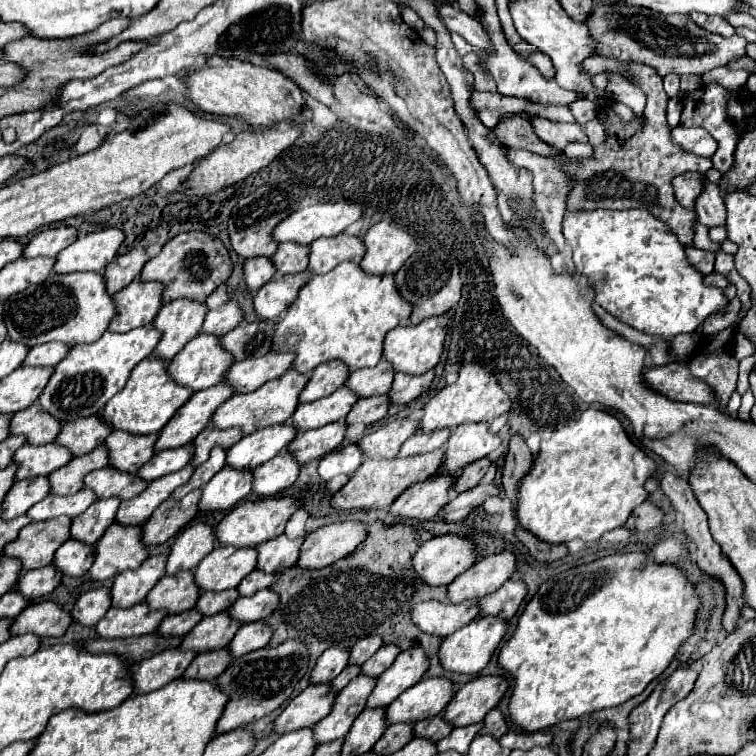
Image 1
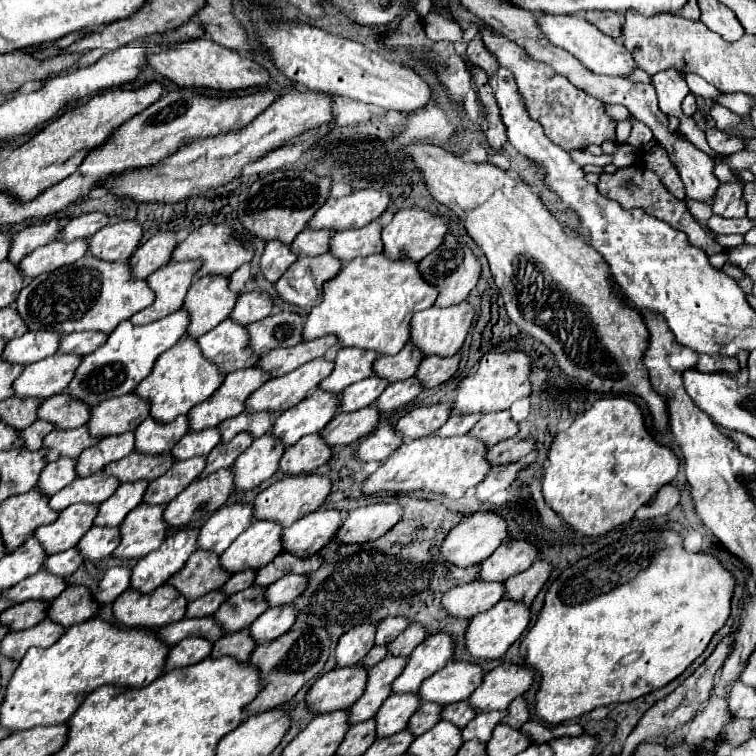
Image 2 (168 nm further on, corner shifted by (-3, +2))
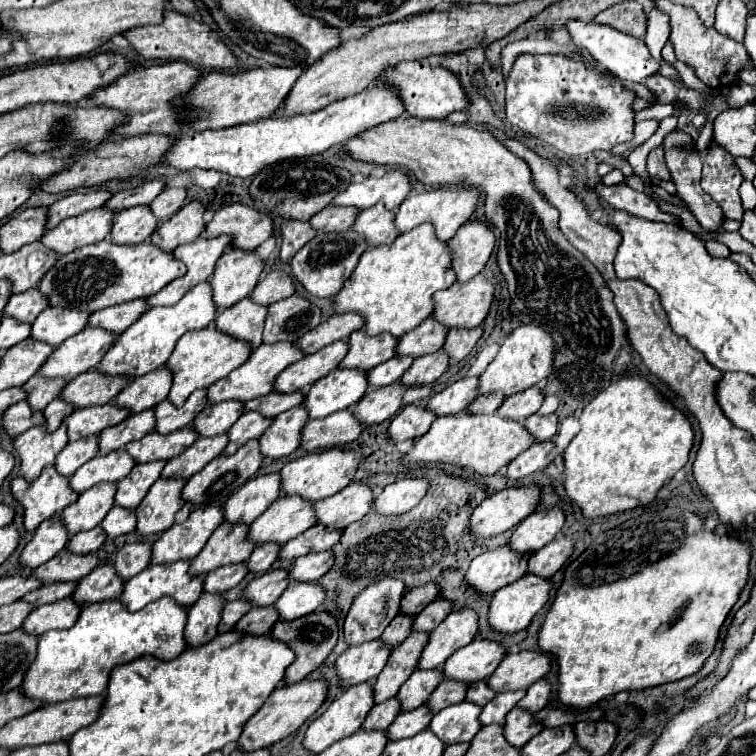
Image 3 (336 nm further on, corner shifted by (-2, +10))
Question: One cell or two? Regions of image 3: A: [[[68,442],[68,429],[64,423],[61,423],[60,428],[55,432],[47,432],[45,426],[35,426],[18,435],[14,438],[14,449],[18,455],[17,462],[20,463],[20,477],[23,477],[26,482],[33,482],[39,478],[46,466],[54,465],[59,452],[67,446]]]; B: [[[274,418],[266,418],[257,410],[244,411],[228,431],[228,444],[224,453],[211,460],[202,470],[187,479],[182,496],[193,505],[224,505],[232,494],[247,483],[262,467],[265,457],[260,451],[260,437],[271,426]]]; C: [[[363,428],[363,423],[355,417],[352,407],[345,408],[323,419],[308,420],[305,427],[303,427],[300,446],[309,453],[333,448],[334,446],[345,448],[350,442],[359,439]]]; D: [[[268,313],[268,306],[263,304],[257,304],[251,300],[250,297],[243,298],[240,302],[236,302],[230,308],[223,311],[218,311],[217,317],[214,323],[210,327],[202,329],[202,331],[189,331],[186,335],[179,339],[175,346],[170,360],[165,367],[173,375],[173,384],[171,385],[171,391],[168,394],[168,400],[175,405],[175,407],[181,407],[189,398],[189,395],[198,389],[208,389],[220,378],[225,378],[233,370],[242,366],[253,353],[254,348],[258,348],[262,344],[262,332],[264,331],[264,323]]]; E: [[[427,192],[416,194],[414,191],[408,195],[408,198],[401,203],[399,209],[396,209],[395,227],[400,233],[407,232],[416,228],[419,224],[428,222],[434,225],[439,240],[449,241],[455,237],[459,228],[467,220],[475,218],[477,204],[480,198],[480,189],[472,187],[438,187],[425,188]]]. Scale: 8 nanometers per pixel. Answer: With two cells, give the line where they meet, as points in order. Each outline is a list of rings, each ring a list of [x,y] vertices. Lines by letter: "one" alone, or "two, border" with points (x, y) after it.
A: one
B: two, border (259, 438), (251, 438), (233, 453), (223, 454)
C: one
D: two, border (213, 324), (229, 335), (246, 340), (253, 349)
E: one

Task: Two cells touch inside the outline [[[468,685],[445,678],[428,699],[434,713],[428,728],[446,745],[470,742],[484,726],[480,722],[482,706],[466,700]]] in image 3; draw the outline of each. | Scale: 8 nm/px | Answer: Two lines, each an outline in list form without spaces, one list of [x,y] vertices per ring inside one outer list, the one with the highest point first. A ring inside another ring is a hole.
[[[445,678],[431,694],[427,705],[433,713],[466,699],[468,683]]]
[[[465,699],[451,706],[446,706],[446,708],[443,708],[440,712],[434,713],[428,728],[432,729],[433,733],[446,745],[470,742],[484,726],[483,723],[480,722],[480,714],[482,711],[482,706]]]

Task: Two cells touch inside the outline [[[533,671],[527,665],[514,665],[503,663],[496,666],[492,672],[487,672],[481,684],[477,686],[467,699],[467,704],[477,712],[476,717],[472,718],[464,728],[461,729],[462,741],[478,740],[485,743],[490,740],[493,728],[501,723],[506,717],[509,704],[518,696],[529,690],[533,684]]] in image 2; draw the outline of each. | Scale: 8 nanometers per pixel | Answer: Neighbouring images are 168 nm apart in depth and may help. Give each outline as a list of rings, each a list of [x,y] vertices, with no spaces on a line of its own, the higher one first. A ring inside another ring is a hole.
[[[504,662],[484,675],[481,684],[467,699],[467,704],[477,714],[507,710],[515,698],[529,690],[533,674],[527,665]]]
[[[507,710],[476,714],[476,717],[472,718],[461,729],[462,741],[478,740],[481,743],[488,742],[492,736],[493,728],[496,728],[506,715]]]

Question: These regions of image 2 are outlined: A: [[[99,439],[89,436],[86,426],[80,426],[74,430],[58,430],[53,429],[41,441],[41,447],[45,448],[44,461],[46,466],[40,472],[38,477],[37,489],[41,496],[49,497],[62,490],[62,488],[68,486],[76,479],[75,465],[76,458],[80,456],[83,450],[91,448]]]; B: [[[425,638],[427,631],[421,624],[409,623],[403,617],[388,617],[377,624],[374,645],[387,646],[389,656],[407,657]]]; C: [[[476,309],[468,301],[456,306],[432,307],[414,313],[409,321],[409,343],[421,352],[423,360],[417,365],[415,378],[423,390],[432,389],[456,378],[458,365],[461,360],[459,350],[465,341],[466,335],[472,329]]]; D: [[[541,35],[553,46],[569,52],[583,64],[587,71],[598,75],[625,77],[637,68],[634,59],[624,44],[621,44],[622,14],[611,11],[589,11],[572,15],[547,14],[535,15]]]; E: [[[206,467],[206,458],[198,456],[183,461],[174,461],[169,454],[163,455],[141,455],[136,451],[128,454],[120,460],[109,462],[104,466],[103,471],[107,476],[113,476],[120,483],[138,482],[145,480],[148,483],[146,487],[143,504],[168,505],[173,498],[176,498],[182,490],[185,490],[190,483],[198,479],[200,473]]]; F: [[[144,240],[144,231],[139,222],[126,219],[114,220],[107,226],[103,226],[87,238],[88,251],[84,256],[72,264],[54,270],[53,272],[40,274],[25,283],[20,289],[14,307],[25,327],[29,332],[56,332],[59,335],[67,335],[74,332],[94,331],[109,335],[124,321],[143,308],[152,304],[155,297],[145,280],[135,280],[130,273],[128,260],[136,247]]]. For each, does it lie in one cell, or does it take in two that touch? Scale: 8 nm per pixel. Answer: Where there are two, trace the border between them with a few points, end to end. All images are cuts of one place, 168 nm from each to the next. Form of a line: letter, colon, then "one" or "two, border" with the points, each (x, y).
A: two, border (75, 459), (61, 457), (46, 464)
B: two, border (410, 625), (398, 635), (386, 645)
C: two, border (458, 353), (446, 356), (427, 355), (423, 358)
D: two, border (584, 14), (583, 16), (588, 21), (604, 33), (619, 40)
E: two, border (175, 461), (161, 475), (149, 483)
F: two, border (87, 255), (89, 254), (97, 259), (104, 259), (106, 261), (126, 263)

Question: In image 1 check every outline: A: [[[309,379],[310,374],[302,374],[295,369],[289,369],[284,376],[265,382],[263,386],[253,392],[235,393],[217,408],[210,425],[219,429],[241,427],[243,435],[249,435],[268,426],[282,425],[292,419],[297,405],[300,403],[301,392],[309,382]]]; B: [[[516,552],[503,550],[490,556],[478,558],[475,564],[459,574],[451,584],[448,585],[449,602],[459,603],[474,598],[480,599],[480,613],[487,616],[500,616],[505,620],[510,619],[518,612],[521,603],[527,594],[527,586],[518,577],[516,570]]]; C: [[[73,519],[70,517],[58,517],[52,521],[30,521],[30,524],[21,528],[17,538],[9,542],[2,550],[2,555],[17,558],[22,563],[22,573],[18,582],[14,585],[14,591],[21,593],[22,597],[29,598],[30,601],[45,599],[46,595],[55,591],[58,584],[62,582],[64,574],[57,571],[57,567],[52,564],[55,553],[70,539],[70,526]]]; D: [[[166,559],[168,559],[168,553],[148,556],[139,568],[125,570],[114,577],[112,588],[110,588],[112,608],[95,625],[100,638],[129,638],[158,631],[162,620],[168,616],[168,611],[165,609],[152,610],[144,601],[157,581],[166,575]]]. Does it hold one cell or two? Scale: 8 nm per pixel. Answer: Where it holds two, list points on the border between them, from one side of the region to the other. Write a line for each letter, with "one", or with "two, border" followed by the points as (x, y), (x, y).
A: one
B: two, border (513, 577), (508, 578), (497, 589), (487, 593), (480, 599)
C: two, border (51, 564), (37, 567), (23, 570)
D: two, border (143, 602), (140, 601), (124, 608), (112, 607)

